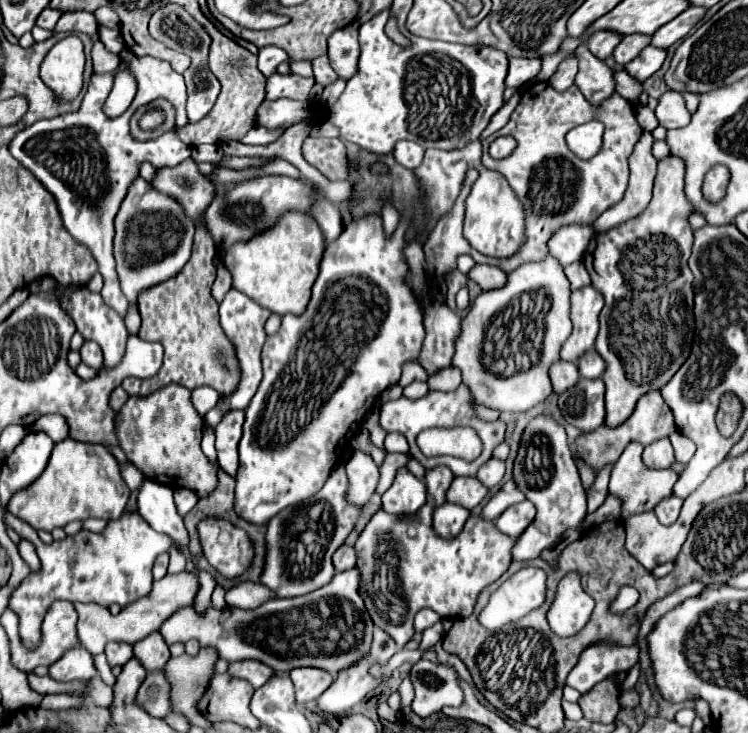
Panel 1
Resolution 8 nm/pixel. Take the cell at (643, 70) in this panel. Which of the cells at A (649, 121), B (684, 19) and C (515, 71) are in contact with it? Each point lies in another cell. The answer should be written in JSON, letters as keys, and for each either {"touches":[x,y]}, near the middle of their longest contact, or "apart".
{"A":"apart","B":{"touches":[657,46]},"C":"apart"}

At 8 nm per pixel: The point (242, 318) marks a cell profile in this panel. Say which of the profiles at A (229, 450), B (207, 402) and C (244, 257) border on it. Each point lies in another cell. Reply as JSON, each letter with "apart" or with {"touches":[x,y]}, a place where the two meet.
{"A":{"touches":[225,414]},"B":{"touches":[213,407]},"C":{"touches":[252,298]}}

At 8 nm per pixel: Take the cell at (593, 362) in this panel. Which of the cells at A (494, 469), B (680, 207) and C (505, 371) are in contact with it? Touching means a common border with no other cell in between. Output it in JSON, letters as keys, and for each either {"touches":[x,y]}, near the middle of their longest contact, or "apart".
{"A":"apart","B":{"touches":[603,359]},"C":"apart"}

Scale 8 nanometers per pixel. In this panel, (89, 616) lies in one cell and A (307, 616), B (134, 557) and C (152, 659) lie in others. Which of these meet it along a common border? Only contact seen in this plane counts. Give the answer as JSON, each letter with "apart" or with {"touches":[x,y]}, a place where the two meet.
{"A":{"touches":[173,612]},"B":{"touches":[92,601]},"C":{"touches":[145,636]}}

